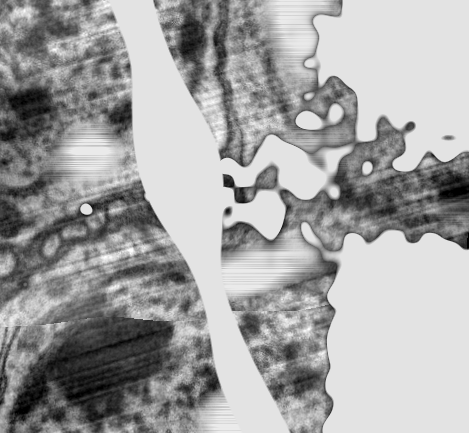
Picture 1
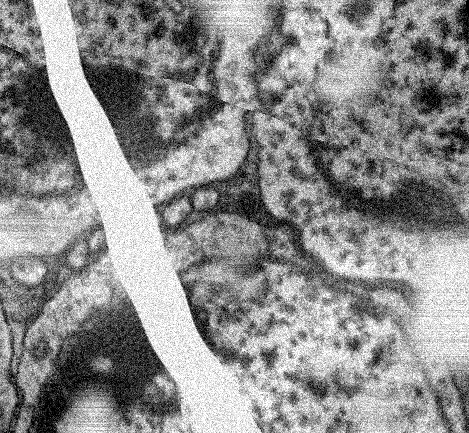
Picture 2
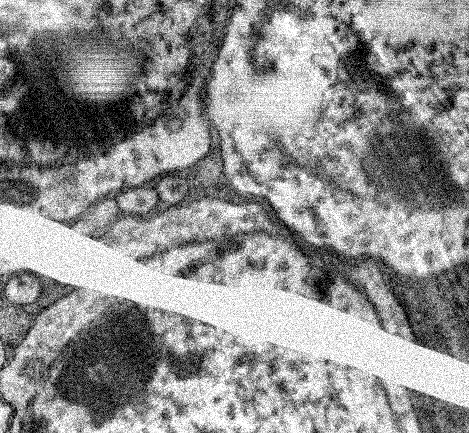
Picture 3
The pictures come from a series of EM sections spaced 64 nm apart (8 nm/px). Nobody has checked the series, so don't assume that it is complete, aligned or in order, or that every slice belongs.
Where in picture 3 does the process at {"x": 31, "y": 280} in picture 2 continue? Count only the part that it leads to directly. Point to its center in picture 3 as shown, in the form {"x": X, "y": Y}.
{"x": 22, "y": 290}

